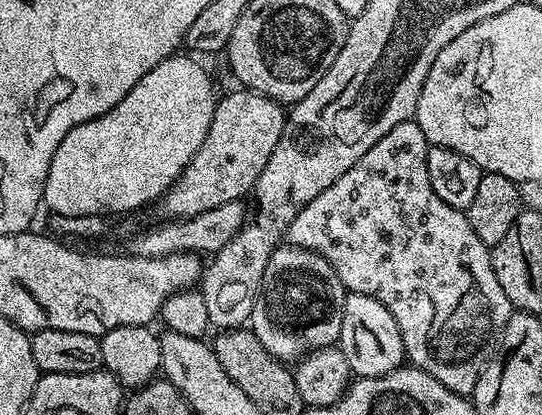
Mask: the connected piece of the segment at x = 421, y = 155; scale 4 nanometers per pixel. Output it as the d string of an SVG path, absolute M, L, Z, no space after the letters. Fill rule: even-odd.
M410 119L399 123L399 127L391 127L391 131L387 131L387 135L383 135L383 139L379 139L379 143L375 143L375 147L371 147L371 151L367 151L367 155L363 155L363 159L359 159L359 163L355 163L355 167L351 167L347 175L339 175L339 179L335 179L335 183L331 183L327 191L315 195L315 199L311 199L311 203L303 206L299 215L291 219L287 241L288 244L298 245L323 255L323 259L327 259L327 263L335 267L335 275L339 275L348 292L362 293L371 299L379 299L379 303L383 303L383 307L391 311L395 323L399 323L399 335L403 335L405 355L412 368L421 369L427 375L439 379L439 383L443 383L443 387L451 391L469 395L472 394L475 383L479 383L479 375L495 356L503 331L509 322L509 316L515 310L507 295L503 295L499 279L495 279L495 271L491 267L490 246L481 242L475 231L471 231L469 218L462 210L443 203L443 199L435 195L435 187L431 187L431 179L427 175L427 151L430 147L429 140L423 135L416 120Z

